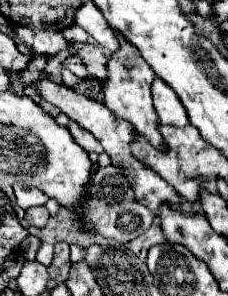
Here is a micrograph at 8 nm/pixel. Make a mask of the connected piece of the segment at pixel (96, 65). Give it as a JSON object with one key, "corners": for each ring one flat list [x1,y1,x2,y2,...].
{"corners":[[88,47,88,53,76,51,76,55,82,55,82,61,84,61,90,77,94,77,94,79,106,79,106,61,108,61,108,57,100,49]]}

